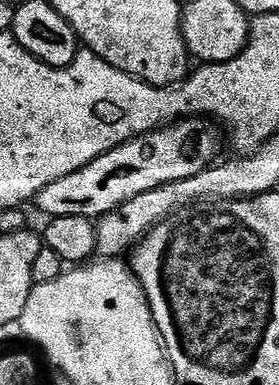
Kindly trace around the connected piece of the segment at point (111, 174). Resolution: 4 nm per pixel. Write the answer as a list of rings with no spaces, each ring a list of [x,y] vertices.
[[[186,116],[159,130],[152,130],[150,134],[119,144],[75,172],[56,175],[47,188],[37,193],[35,206],[45,213],[46,219],[83,216],[100,220],[119,204],[143,192],[151,192],[151,188],[171,184],[175,180],[187,180],[187,176],[195,176],[214,165],[219,158],[217,153],[221,150],[221,142],[209,126],[210,119],[204,116]]]

